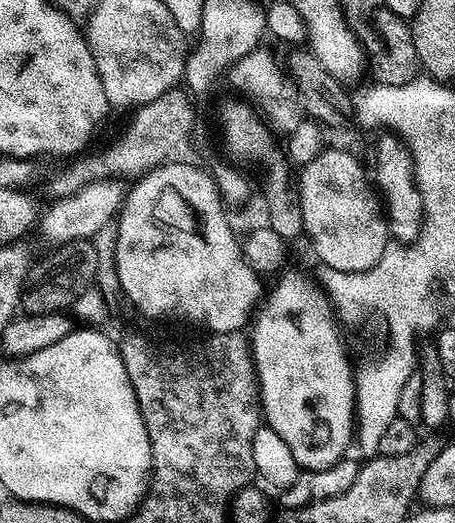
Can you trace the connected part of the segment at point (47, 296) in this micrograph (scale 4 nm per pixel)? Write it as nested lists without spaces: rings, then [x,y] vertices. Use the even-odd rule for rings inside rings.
[[[90,239],[66,242],[63,245],[51,248],[50,254],[43,261],[35,260],[30,267],[26,281],[23,283],[21,312],[34,316],[69,310],[75,304],[77,298],[82,296],[85,289],[95,284],[94,276],[98,273],[98,253],[94,250],[94,243]]]

